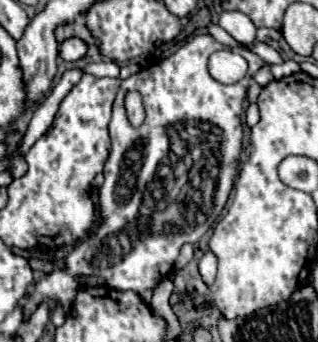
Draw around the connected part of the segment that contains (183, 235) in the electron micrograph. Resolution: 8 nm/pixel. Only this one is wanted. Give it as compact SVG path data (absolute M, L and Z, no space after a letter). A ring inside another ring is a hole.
M197 35L191 41L187 41L183 47L179 47L173 55L167 59L161 59L139 73L131 75L129 79L121 81L121 89L113 103L113 117L109 123L109 135L111 135L111 155L105 163L105 183L99 189L99 217L101 223L81 241L77 241L71 249L71 253L65 259L65 271L53 271L45 275L41 281L35 283L33 293L25 299L23 305L23 321L29 321L35 309L51 299L55 301L65 313L73 307L75 295L79 291L79 277L83 275L97 275L107 281L109 287L117 291L135 291L141 295L145 289L157 287L157 283L173 269L173 263L177 259L179 249L185 243L197 243L205 231L211 227L215 217L223 211L227 197L233 189L233 181L239 173L239 155L241 155L241 139L243 139L243 127L241 127L241 111L243 101L247 96L247 90L251 78L261 67L269 67L275 79L289 77L299 71L299 63L285 59L279 65L265 63L259 55L245 47L235 47L233 51L243 55L249 63L247 76L232 85L217 83L207 71L209 55L215 53L215 47L221 47L215 43L211 35ZM129 91L137 91L143 97L145 107L145 121L139 127L133 127L127 119L125 111L125 95Z

